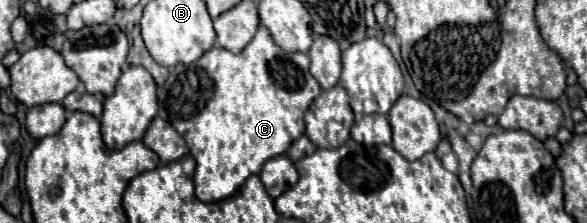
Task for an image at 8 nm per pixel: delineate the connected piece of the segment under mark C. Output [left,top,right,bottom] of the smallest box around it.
[157,25,321,203]

